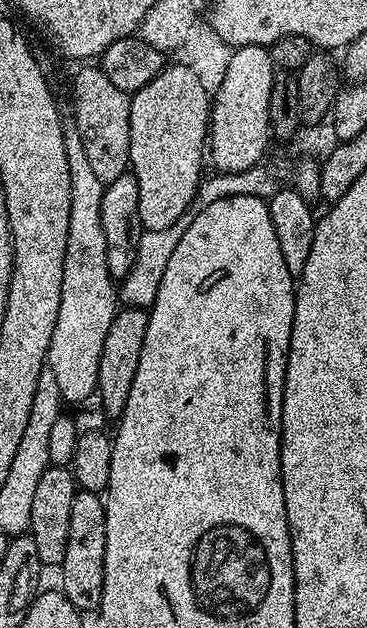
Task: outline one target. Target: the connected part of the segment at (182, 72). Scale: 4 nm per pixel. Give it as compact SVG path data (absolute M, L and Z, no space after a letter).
M185 63L179 65L165 64L158 75L154 75L154 79L150 79L150 83L146 83L146 87L142 87L138 92L131 94L132 102L130 103L130 155L128 163L130 172L136 178L138 183L138 211L136 212L139 224L144 229L150 231L162 231L162 227L170 227L173 223L178 223L181 215L192 209L192 200L194 199L194 191L198 191L202 174L205 172L204 161L206 165L206 142L210 137L210 97L206 93L205 88L201 86L201 82L197 78L191 67Z

